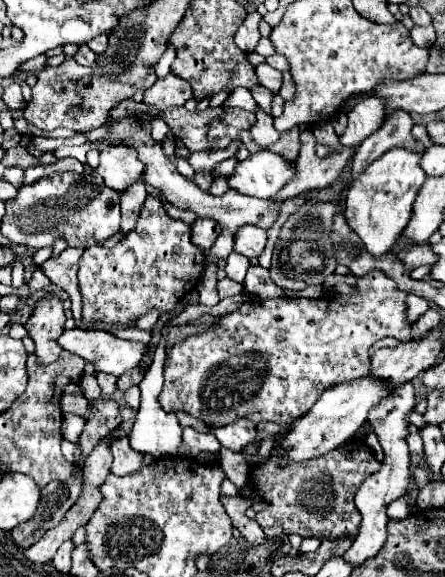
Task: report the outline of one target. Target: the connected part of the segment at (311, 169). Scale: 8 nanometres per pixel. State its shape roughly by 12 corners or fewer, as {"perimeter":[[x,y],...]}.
{"perimeter":[[299,127],[297,176],[279,190],[287,200],[299,192],[327,188],[353,154],[319,158],[311,127]]}

